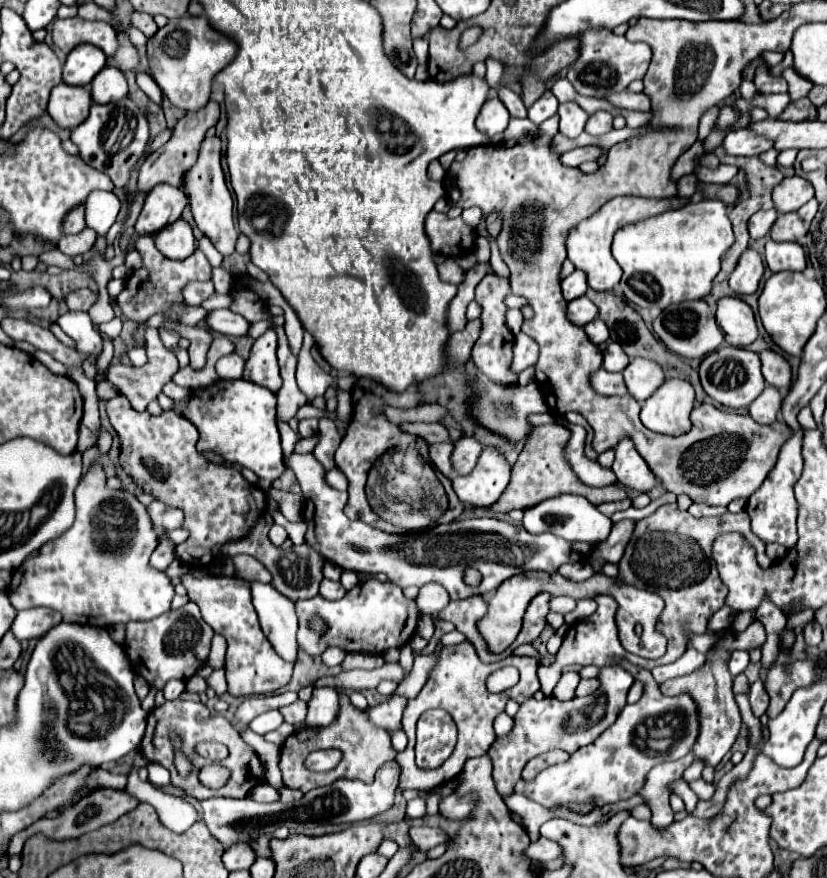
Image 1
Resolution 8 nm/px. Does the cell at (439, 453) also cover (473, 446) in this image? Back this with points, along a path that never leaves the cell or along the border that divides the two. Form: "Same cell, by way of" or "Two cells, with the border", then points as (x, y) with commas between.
Two cells, with the border (452, 477), (453, 470), (450, 458), (454, 449), (453, 442)

